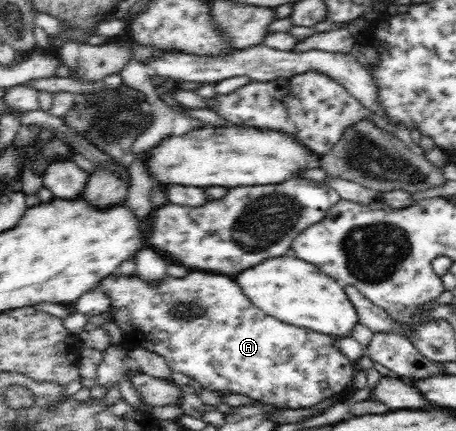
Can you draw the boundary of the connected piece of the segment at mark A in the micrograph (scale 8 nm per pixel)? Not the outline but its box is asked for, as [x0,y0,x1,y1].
[95,271,356,409]

